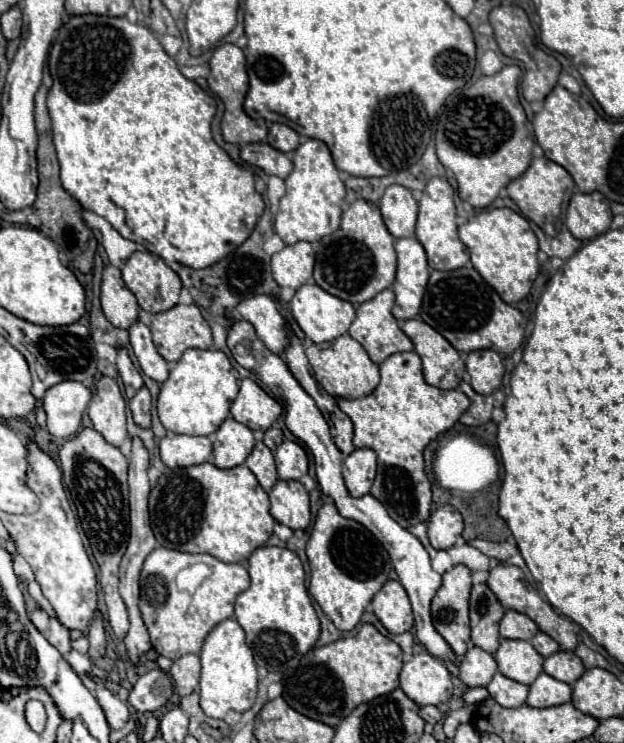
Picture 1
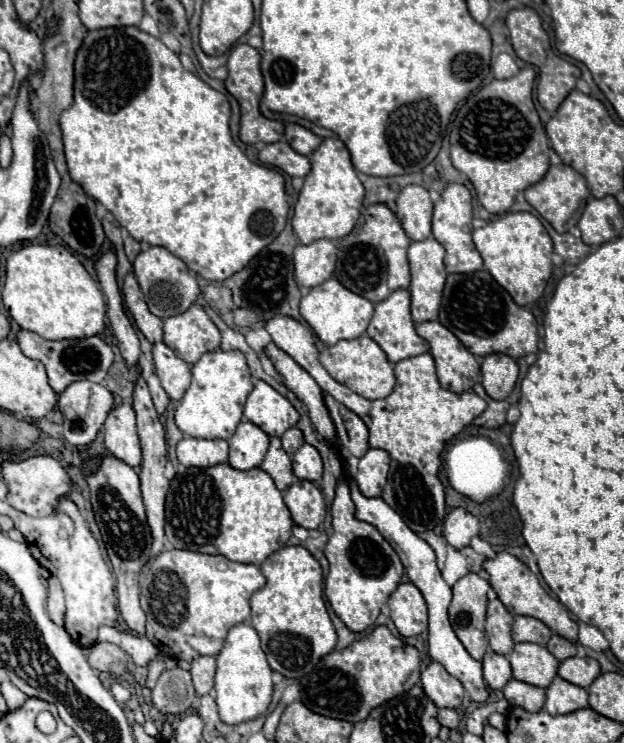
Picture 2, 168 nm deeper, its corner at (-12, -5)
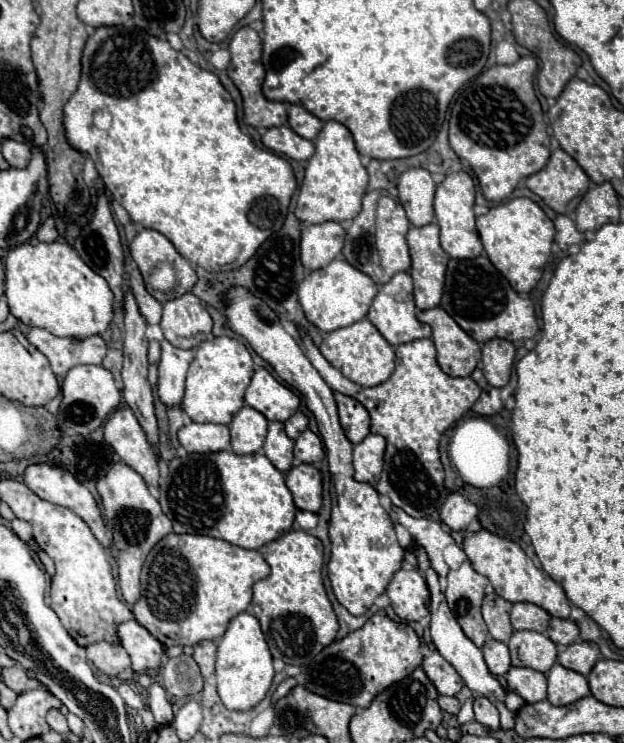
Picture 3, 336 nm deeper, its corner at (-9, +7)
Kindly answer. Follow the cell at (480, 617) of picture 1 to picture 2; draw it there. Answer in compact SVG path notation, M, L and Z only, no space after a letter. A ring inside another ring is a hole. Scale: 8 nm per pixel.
M494 598L488 600L488 614L486 614L486 634L488 634L488 642L490 648L496 654L508 656L514 648L512 636L510 636L510 628L512 628L514 616L504 608L504 604Z

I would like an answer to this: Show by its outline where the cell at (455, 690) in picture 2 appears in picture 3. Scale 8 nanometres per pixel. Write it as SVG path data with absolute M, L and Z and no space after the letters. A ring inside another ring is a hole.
M437 650L431 656L427 656L421 666L427 672L427 676L431 678L431 682L435 684L439 694L455 696L463 688L463 680L457 674L457 670Z

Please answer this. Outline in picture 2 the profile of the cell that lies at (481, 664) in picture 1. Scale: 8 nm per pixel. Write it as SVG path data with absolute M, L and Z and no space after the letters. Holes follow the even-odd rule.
M488 652L482 660L482 668L484 668L484 680L492 690L502 690L506 682L512 678L512 668L506 656Z

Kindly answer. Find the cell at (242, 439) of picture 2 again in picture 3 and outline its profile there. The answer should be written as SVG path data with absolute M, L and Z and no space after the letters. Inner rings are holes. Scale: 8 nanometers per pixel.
M243 406L231 422L231 448L235 454L257 454L263 448L267 436L267 418L251 408Z

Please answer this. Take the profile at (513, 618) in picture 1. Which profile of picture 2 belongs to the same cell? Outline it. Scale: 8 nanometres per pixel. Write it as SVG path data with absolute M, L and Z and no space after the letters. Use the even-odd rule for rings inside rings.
M518 616L512 624L512 638L514 642L534 642L546 646L550 640L550 628L536 618Z

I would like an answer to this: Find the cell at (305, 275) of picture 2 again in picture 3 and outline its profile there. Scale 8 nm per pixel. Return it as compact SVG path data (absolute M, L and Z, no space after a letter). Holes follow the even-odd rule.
M339 222L311 224L303 228L301 236L301 262L307 270L325 268L335 260L345 242L345 228Z

